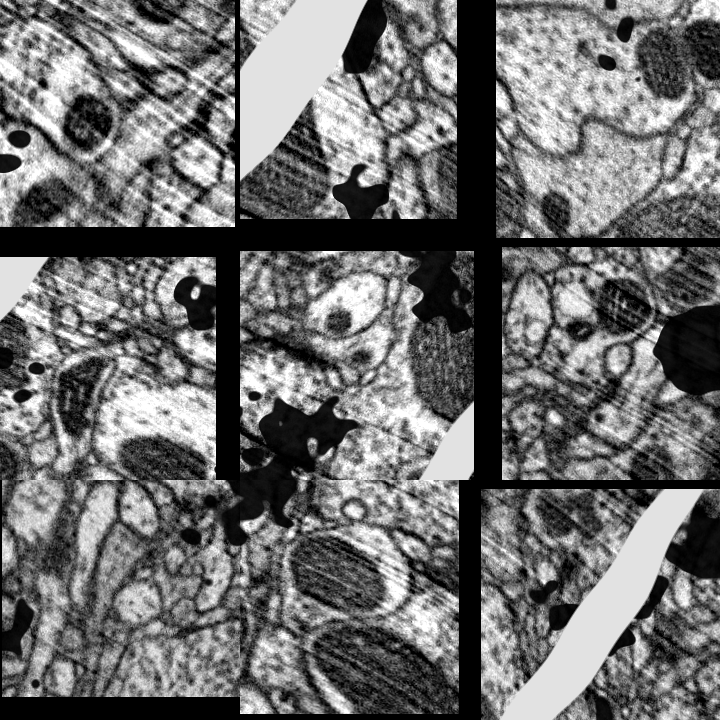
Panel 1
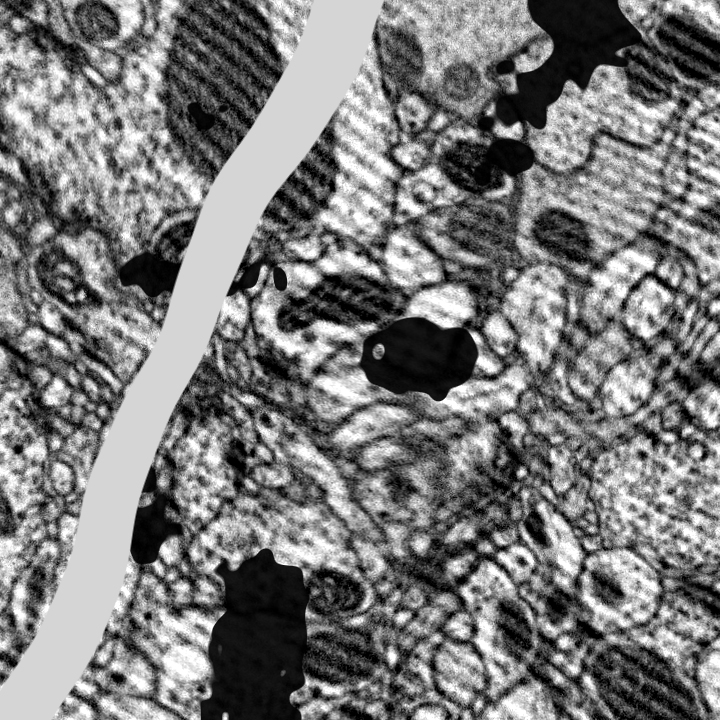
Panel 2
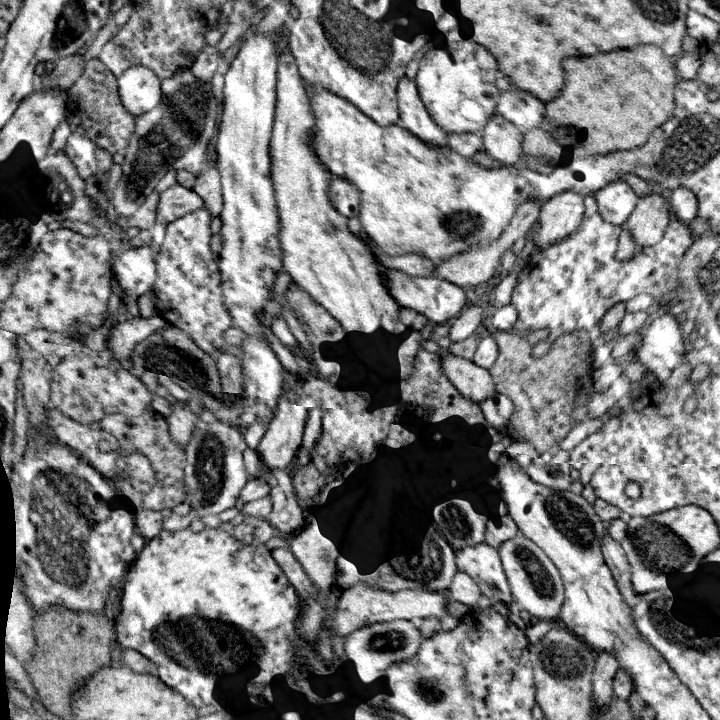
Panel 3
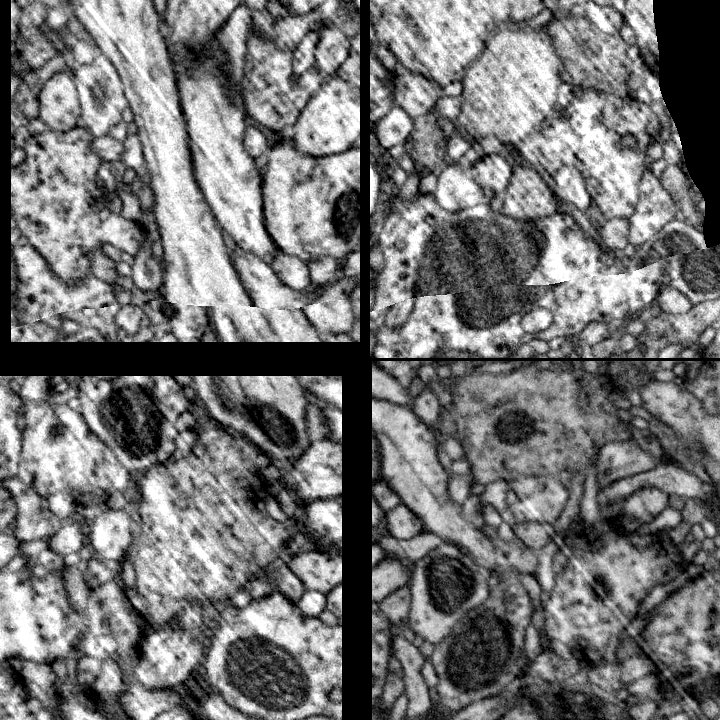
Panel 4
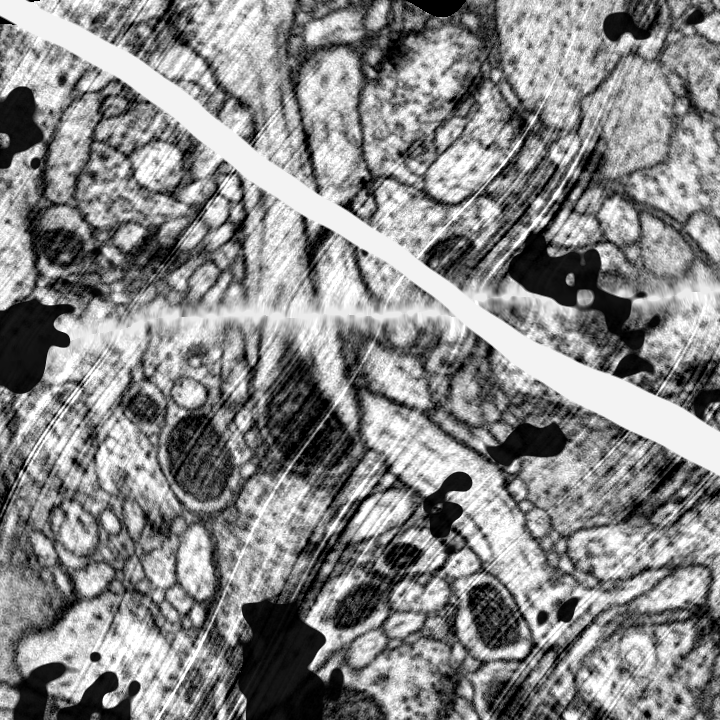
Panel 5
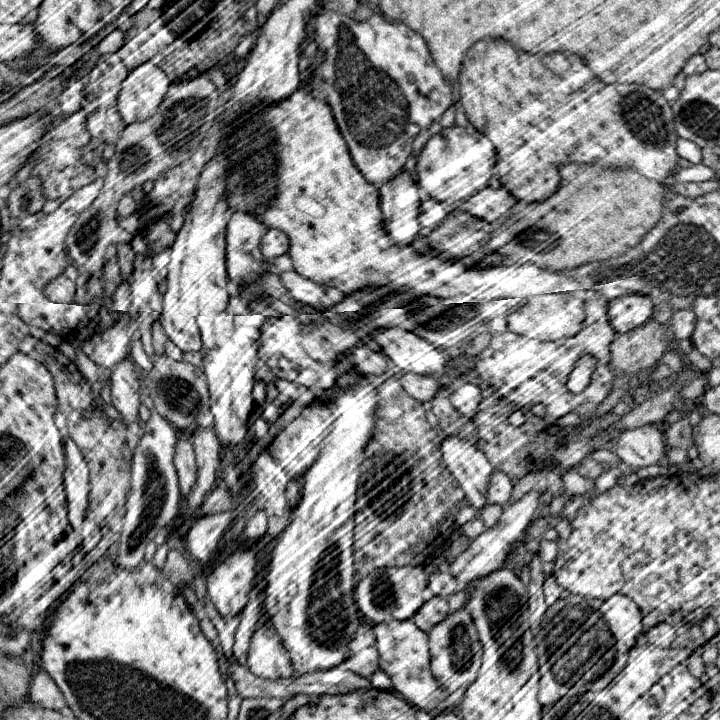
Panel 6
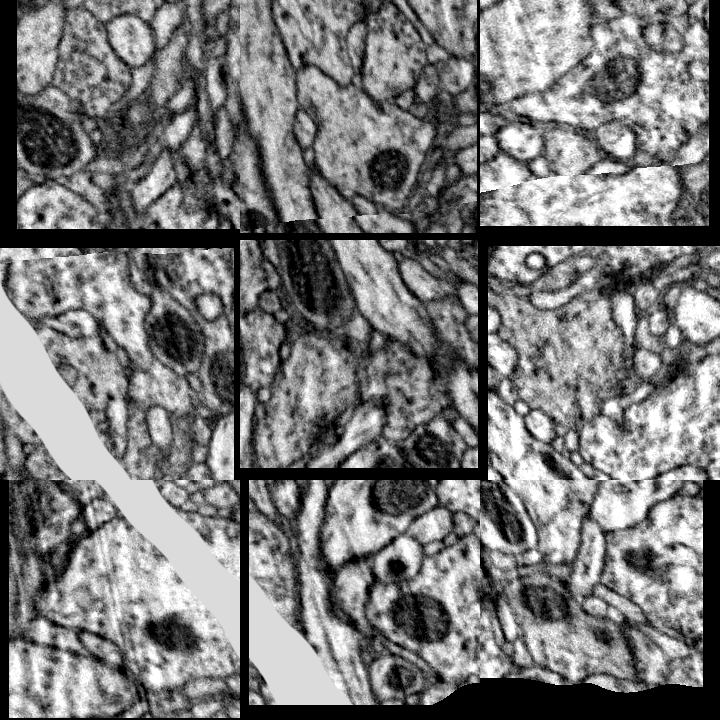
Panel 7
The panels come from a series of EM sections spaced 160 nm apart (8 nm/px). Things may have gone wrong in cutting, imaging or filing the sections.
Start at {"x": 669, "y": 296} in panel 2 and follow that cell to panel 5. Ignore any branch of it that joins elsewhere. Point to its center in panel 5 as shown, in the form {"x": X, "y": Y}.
{"x": 616, "y": 216}

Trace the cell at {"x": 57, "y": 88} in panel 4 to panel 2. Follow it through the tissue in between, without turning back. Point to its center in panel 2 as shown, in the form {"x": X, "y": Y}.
{"x": 102, "y": 8}

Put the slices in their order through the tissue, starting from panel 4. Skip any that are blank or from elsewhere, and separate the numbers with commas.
4, 5, 7, 3, 6, 1, 2

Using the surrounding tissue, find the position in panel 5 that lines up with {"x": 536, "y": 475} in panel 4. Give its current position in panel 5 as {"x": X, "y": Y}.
{"x": 607, "y": 539}

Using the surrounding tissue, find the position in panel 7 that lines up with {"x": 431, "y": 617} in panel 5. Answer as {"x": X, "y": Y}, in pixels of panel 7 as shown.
{"x": 472, "y": 519}

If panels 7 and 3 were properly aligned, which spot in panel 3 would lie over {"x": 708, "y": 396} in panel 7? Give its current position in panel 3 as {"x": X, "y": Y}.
{"x": 679, "y": 440}

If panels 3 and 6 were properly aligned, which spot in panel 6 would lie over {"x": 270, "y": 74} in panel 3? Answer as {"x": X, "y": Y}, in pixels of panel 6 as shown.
{"x": 274, "y": 109}

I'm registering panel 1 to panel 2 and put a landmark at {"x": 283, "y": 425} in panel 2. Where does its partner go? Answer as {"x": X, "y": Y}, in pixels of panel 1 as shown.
{"x": 560, "y": 420}

